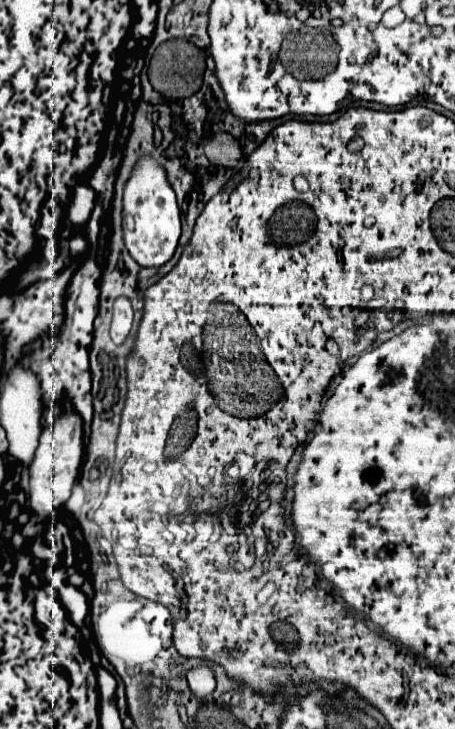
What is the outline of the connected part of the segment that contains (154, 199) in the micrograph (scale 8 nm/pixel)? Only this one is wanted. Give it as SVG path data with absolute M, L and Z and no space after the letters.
M143 157L131 173L131 179L125 185L123 197L123 235L125 247L129 249L131 257L141 267L161 267L165 265L175 249L181 235L181 213L177 207L175 191L171 189L165 169L155 163L151 157Z

